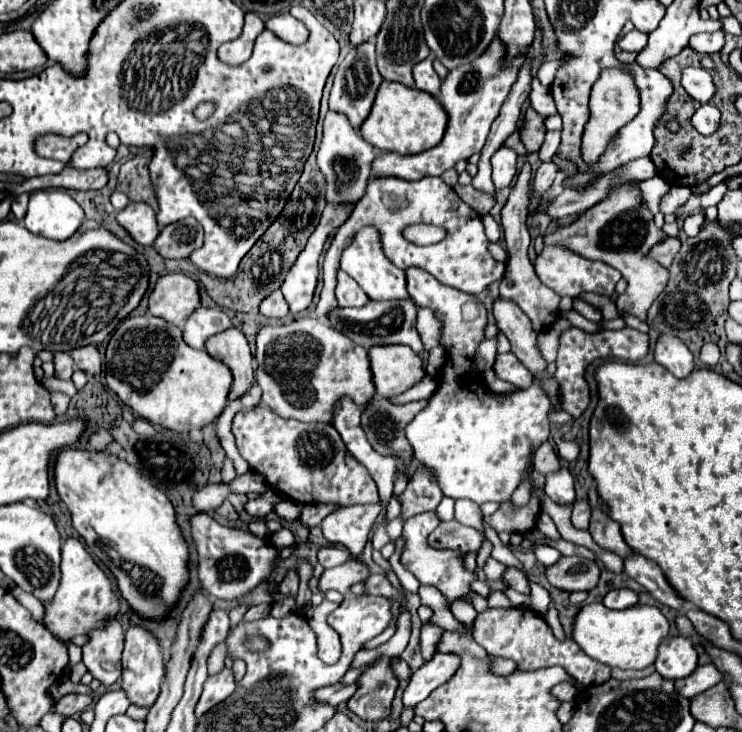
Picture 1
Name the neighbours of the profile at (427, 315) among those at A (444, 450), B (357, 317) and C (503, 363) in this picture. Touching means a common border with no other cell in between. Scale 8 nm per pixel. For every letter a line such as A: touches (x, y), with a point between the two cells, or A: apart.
A: touches (438, 319)
B: touches (417, 330)
C: apart

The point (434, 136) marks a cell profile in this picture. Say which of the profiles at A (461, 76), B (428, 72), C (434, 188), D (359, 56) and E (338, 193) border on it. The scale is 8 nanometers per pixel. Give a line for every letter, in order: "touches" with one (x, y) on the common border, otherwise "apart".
A: touches (428, 148)
B: touches (424, 91)
C: apart
D: touches (372, 105)
E: touches (367, 141)

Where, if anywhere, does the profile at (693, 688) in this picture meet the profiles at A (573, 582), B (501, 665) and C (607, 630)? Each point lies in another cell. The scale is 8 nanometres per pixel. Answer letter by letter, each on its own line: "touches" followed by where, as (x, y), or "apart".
A: apart
B: apart
C: apart

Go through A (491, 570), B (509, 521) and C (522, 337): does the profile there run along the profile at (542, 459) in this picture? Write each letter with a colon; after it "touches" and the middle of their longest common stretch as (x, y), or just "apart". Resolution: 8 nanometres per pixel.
A: apart
B: apart
C: apart

